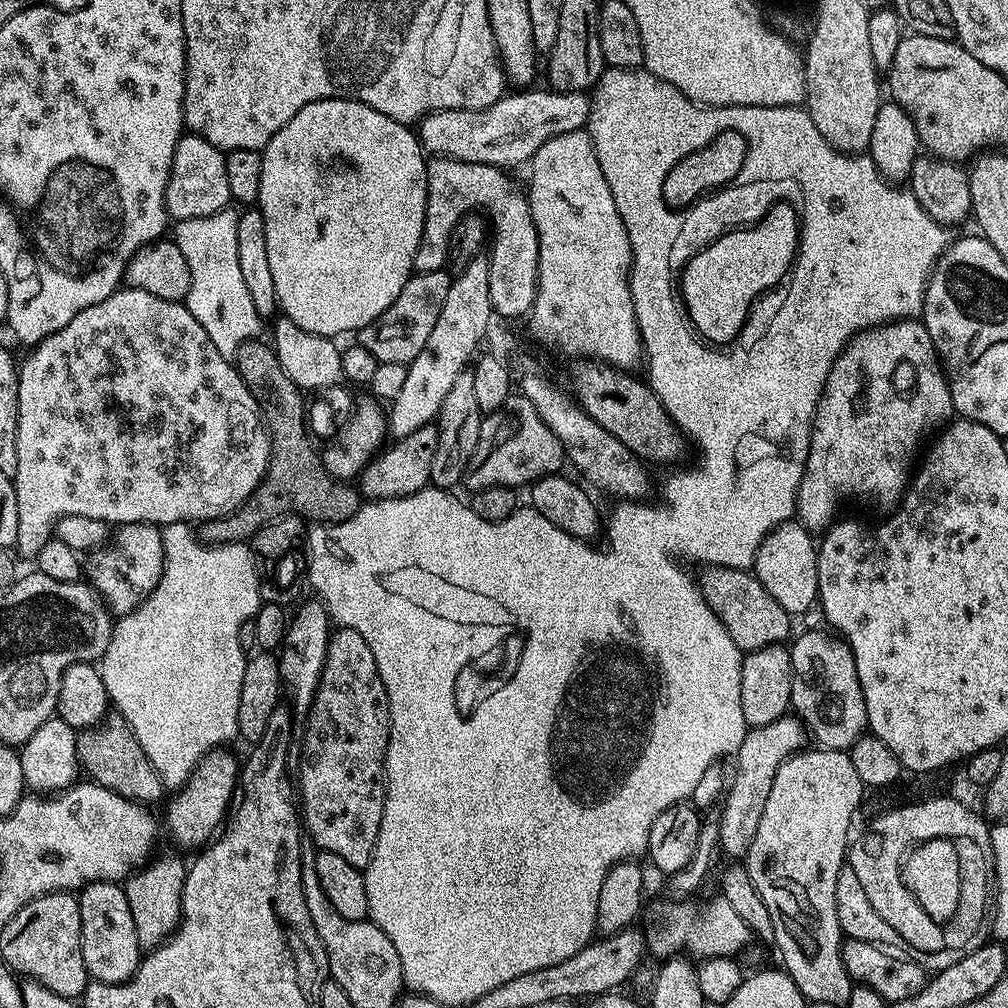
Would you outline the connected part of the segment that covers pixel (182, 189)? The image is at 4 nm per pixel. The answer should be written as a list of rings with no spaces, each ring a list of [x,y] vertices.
[[[185,133],[174,150],[172,177],[168,179],[168,214],[179,222],[196,217],[209,217],[231,203],[230,186],[227,185],[226,154],[212,143],[197,136]]]

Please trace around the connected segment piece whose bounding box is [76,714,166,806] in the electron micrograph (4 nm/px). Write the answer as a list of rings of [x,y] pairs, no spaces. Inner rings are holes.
[[[118,714],[109,715],[94,728],[77,731],[76,757],[86,776],[88,772],[89,781],[114,790],[114,794],[127,800],[135,800],[137,804],[152,806],[166,792],[166,786],[154,770],[150,758],[146,758],[142,746],[138,746],[138,738],[134,738],[128,723]]]

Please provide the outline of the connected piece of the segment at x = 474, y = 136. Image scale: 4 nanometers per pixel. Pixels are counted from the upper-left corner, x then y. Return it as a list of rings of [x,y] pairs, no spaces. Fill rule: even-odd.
[[[547,87],[535,88],[513,91],[513,96],[512,93],[506,94],[482,110],[447,108],[441,112],[429,112],[418,124],[420,147],[432,156],[454,158],[458,162],[489,164],[505,170],[513,170],[519,164],[527,165],[533,154],[546,142],[550,142],[550,138],[581,131],[592,113],[588,92],[558,92]]]

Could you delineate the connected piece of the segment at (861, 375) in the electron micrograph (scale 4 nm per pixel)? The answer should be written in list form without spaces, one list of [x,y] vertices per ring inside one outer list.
[[[916,318],[894,320],[891,324],[881,324],[852,337],[826,378],[824,395],[812,419],[812,441],[796,495],[799,523],[809,530],[827,529],[837,519],[840,504],[847,500],[865,500],[868,504],[881,504],[888,509],[899,505],[910,483],[910,473],[917,459],[916,447],[928,435],[931,437],[937,429],[947,425],[953,416],[944,369],[923,322]]]

